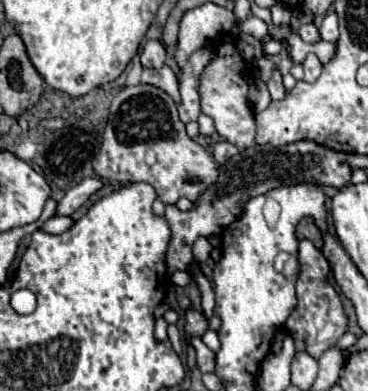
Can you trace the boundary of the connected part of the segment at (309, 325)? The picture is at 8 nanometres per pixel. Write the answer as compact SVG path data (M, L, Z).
M300 241L300 277L298 277L298 285L296 285L296 295L298 295L298 309L288 317L286 321L286 329L292 331L292 337L298 341L314 341L312 343L304 343L306 345L306 353L310 353L314 359L318 359L322 355L322 351L326 347L336 345L336 341L348 331L348 317L344 313L342 301L336 293L336 289L328 283L328 261L324 259L324 255L310 243L310 241Z

